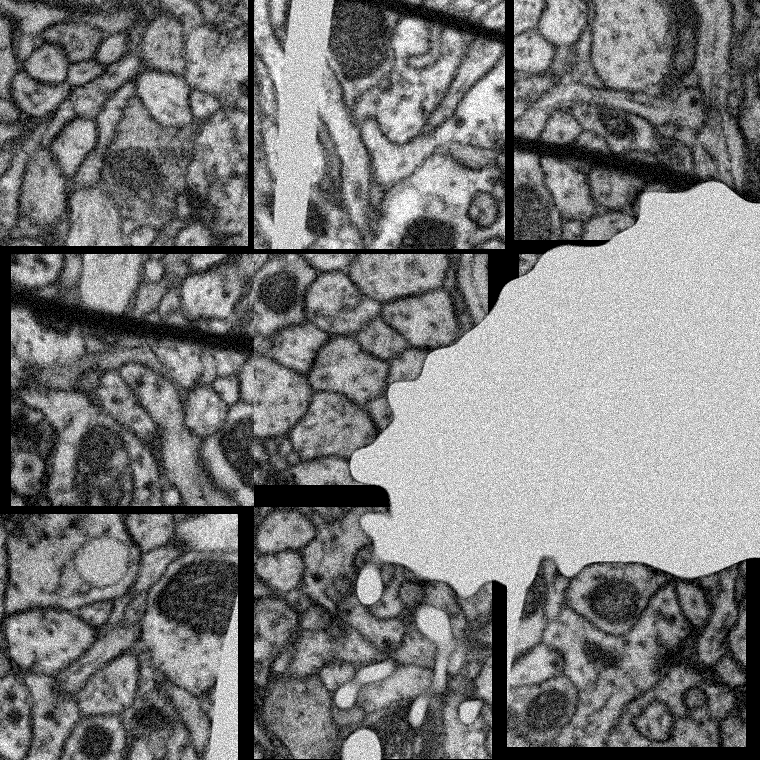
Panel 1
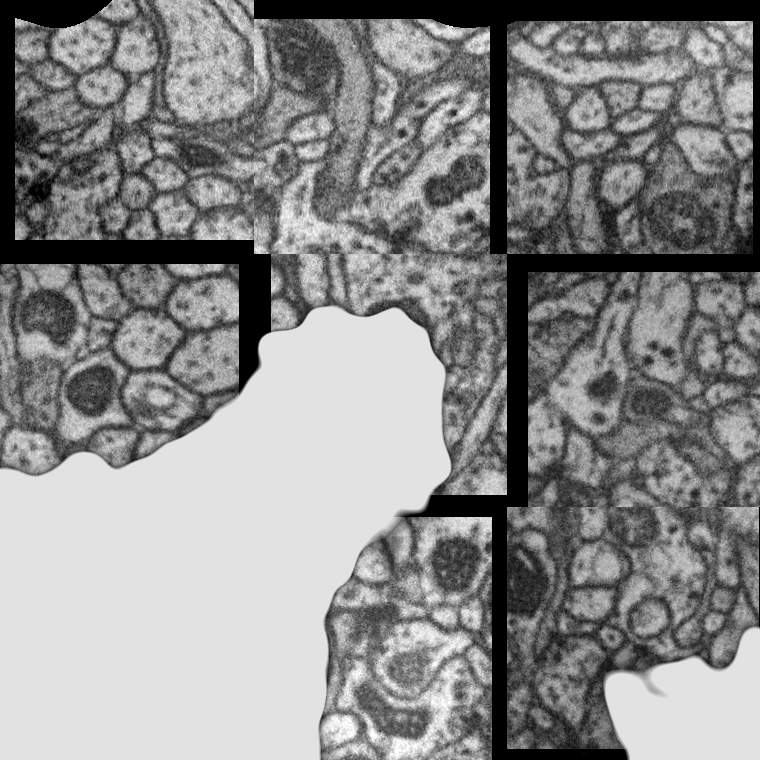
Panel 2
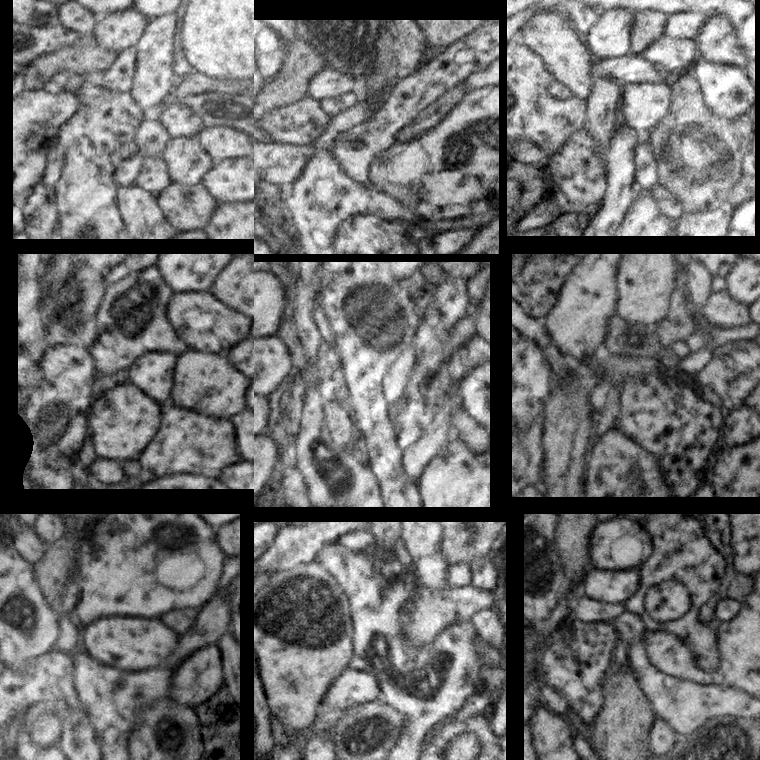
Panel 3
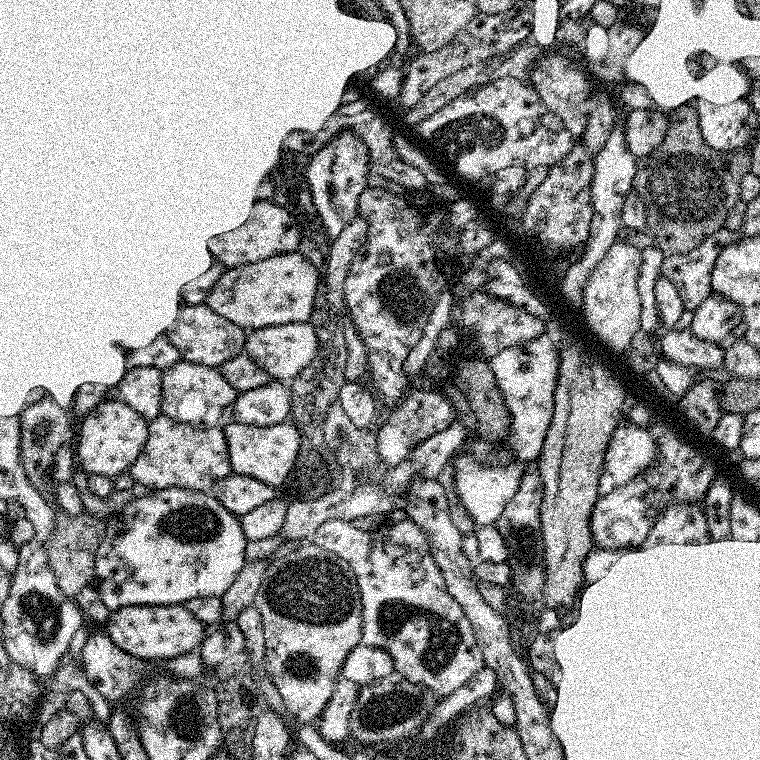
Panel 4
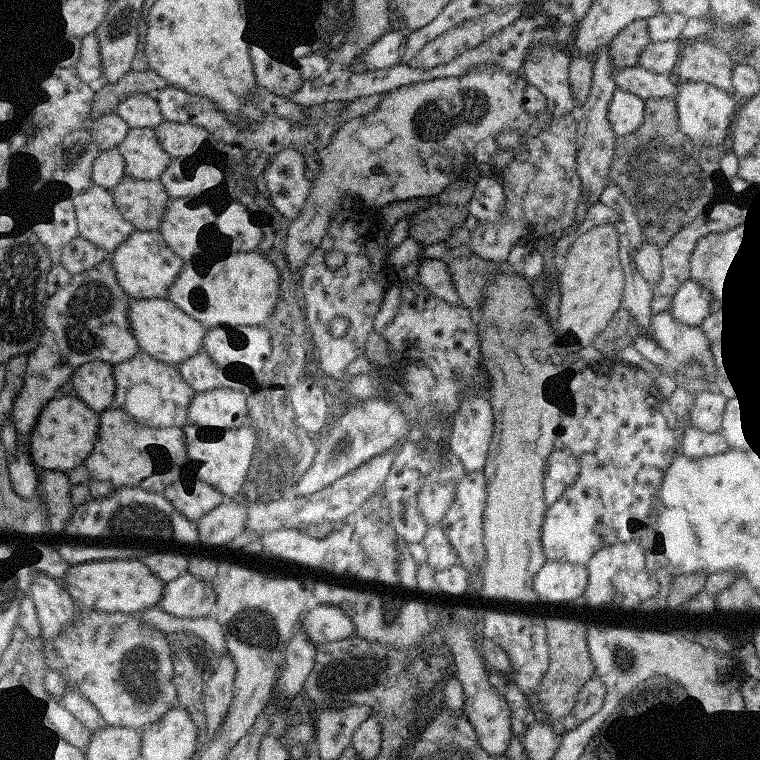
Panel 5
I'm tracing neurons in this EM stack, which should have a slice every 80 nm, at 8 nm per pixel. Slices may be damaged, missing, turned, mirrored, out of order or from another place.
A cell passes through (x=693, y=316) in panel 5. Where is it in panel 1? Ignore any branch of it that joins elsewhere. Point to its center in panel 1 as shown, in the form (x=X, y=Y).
(x=218, y=179)

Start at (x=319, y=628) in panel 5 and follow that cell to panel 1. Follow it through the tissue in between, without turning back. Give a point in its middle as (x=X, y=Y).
(x=544, y=663)

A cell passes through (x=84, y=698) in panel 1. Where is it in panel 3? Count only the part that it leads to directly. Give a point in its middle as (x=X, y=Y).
(x=197, y=680)

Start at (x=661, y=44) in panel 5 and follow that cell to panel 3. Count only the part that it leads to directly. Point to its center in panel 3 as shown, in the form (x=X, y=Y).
(x=672, y=54)

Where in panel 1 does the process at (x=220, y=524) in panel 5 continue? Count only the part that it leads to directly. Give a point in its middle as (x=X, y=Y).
(x=151, y=530)

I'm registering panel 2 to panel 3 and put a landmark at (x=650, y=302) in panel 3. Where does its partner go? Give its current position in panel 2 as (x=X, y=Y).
(x=657, y=362)

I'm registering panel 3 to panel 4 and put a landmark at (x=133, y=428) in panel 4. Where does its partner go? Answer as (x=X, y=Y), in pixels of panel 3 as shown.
(x=144, y=416)

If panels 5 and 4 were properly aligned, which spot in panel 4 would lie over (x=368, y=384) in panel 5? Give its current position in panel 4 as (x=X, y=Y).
(x=415, y=378)

